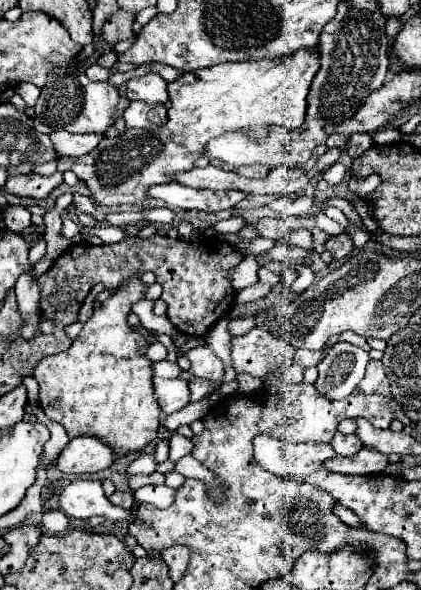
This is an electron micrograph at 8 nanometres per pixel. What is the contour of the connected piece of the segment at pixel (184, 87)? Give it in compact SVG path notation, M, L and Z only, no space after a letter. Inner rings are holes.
M297 50L293 56L285 56L285 58L279 58L279 60L257 60L257 62L235 62L235 64L217 64L215 68L201 68L201 70L195 70L195 72L187 72L183 74L181 78L177 78L175 82L169 82L169 100L171 100L171 108L169 108L169 114L167 114L167 122L161 124L159 128L151 128L151 130L139 130L139 128L127 128L125 132L117 132L117 134L111 134L111 136L103 136L103 140L97 144L97 148L93 148L87 156L63 156L57 164L57 170L60 172L73 171L77 174L77 178L81 182L85 182L91 190L91 198L95 202L99 202L101 206L107 206L107 208L117 208L117 206L141 206L145 200L151 200L147 196L147 190L153 186L153 184L165 184L165 182L173 182L173 174L179 174L179 172L189 172L195 168L195 162L203 156L203 148L217 136L225 134L225 132L247 132L251 140L265 140L267 138L267 128L271 124L277 124L277 120L287 120L287 122L295 122L295 124L303 124L305 120L305 108L307 108L307 94L309 94L309 88L311 88L311 82L313 82L313 76L317 74L319 70L319 54L317 50Z

